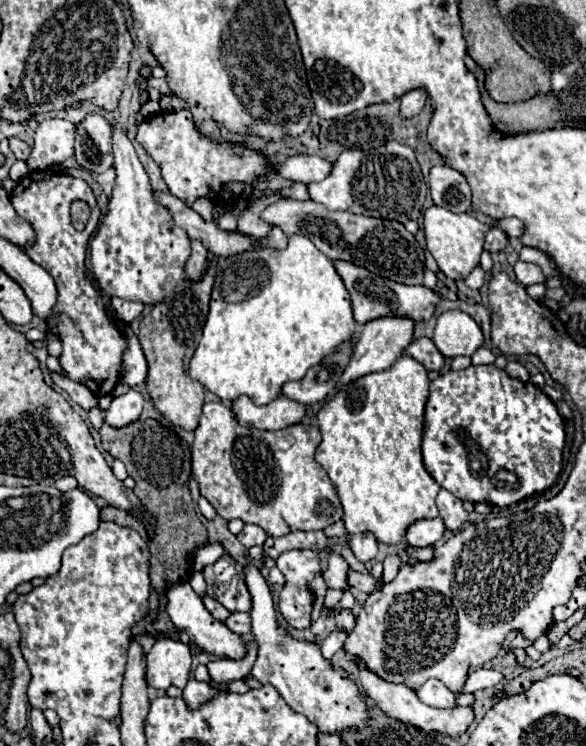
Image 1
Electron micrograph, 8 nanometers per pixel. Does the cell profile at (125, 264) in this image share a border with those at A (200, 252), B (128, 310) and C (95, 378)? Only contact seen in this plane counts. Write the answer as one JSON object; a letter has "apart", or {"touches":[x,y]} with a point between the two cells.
{"A":{"touches":[188,259]},"B":{"touches":[127,299]},"C":{"touches":[93,233]}}

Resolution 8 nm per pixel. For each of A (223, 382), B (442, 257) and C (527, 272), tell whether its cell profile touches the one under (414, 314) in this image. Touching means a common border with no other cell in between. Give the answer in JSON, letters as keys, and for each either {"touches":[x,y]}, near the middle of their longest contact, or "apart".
{"A":{"touches":[347,291]},"B":"apart","C":"apart"}

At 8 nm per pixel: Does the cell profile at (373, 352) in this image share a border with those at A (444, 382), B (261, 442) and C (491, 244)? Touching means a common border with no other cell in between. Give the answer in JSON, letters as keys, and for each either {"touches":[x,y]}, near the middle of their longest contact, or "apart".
{"A":"apart","B":"apart","C":"apart"}

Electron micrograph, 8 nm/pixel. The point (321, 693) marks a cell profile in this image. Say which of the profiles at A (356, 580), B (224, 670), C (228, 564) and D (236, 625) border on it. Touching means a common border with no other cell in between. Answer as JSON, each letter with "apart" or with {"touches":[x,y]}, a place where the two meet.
{"A":"apart","B":{"touches":[256,655]},"C":{"touches":[247,588]},"D":{"touches":[250,623]}}

